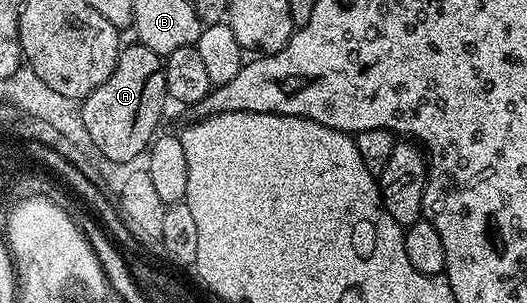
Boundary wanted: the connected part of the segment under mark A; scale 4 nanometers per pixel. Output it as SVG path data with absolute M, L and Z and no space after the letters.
M140 44L122 45L117 51L115 68L99 88L95 88L80 103L79 109L83 124L86 125L87 136L94 141L99 152L107 161L131 163L140 159L149 149L149 143L158 133L157 125L161 122L161 113L165 110L167 95L165 92L165 64L162 55L151 52L151 48Z

